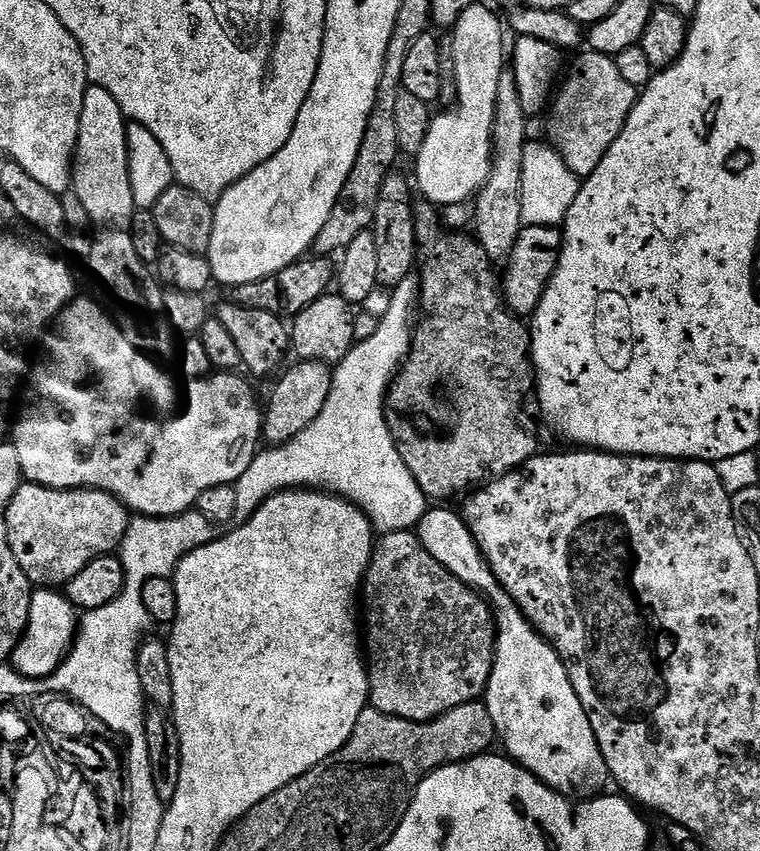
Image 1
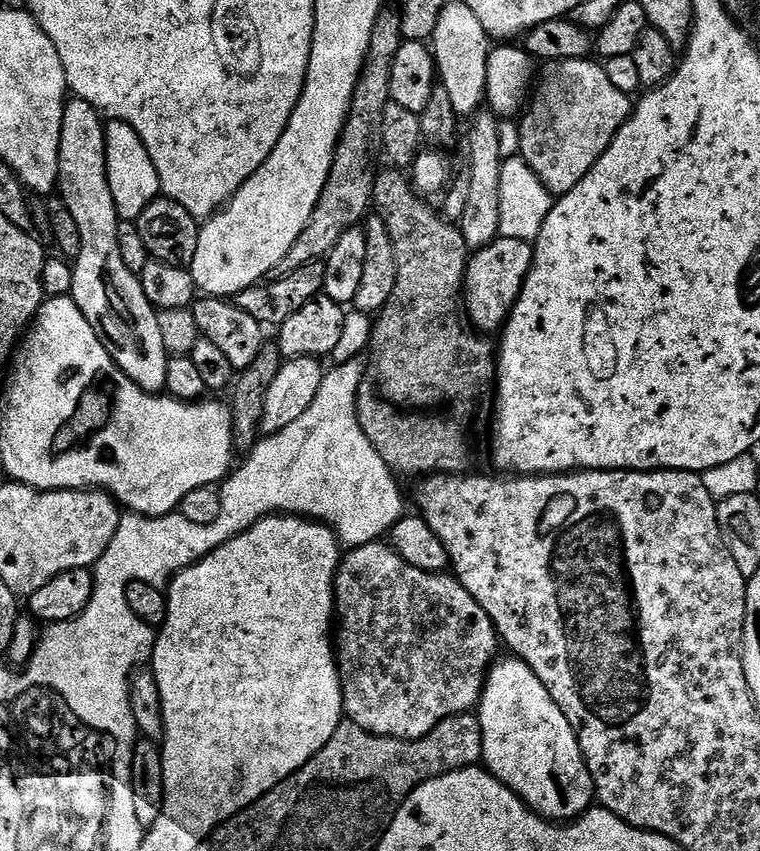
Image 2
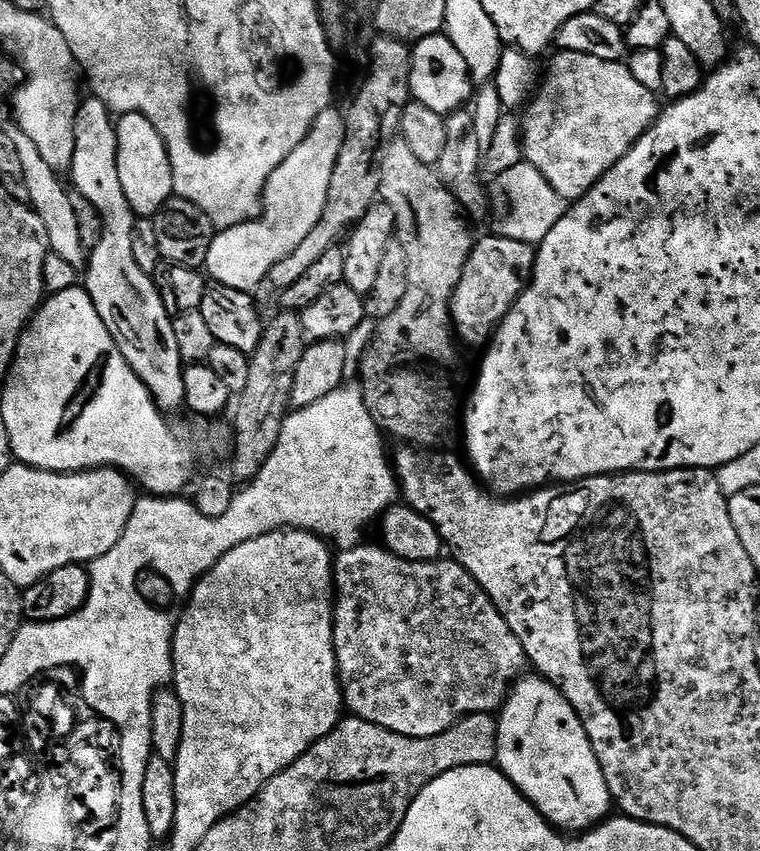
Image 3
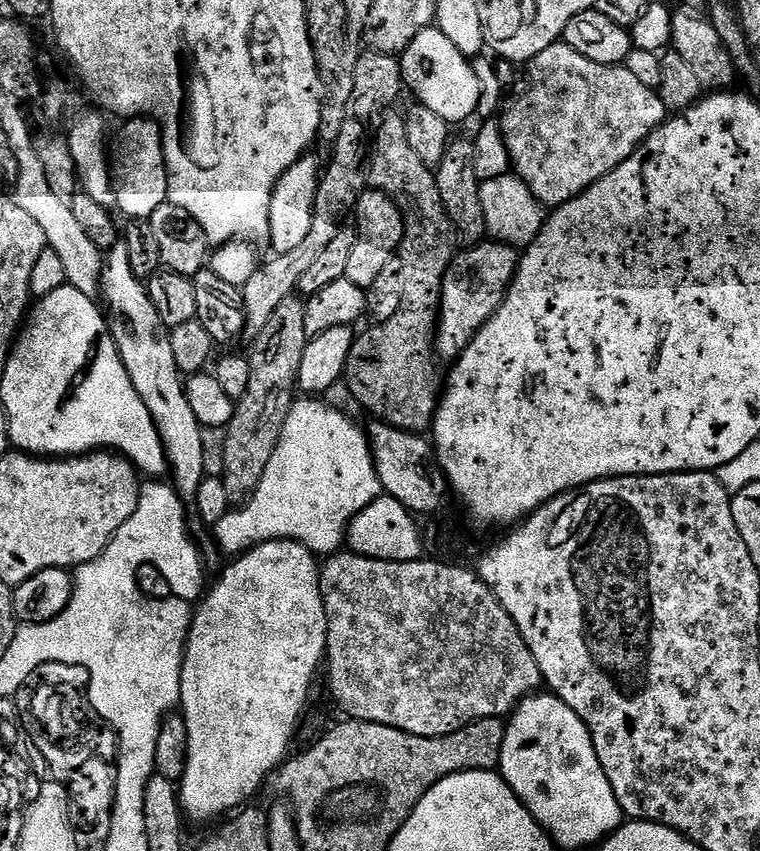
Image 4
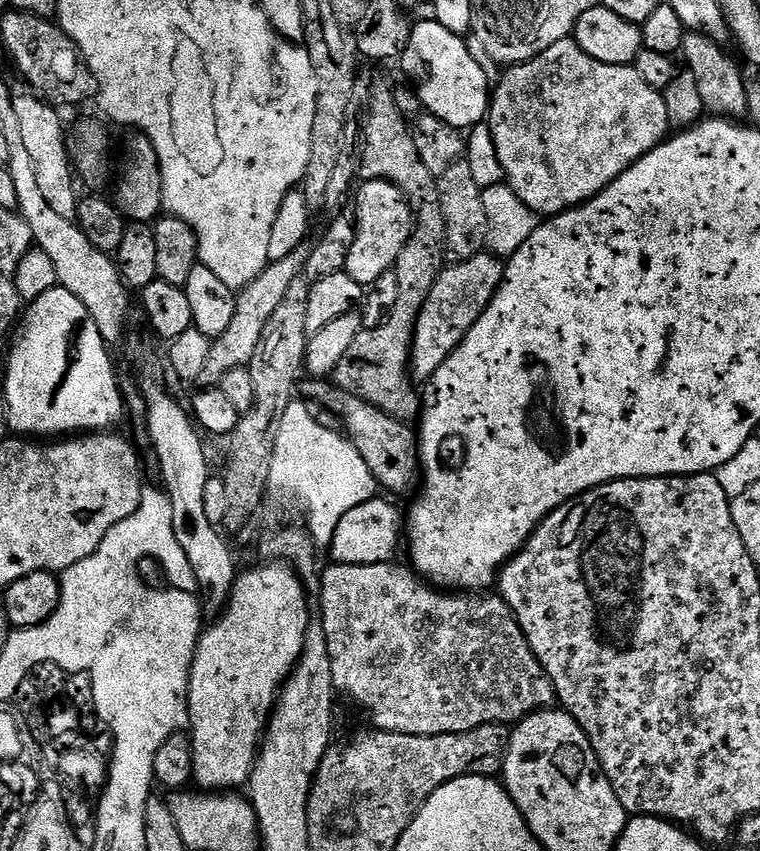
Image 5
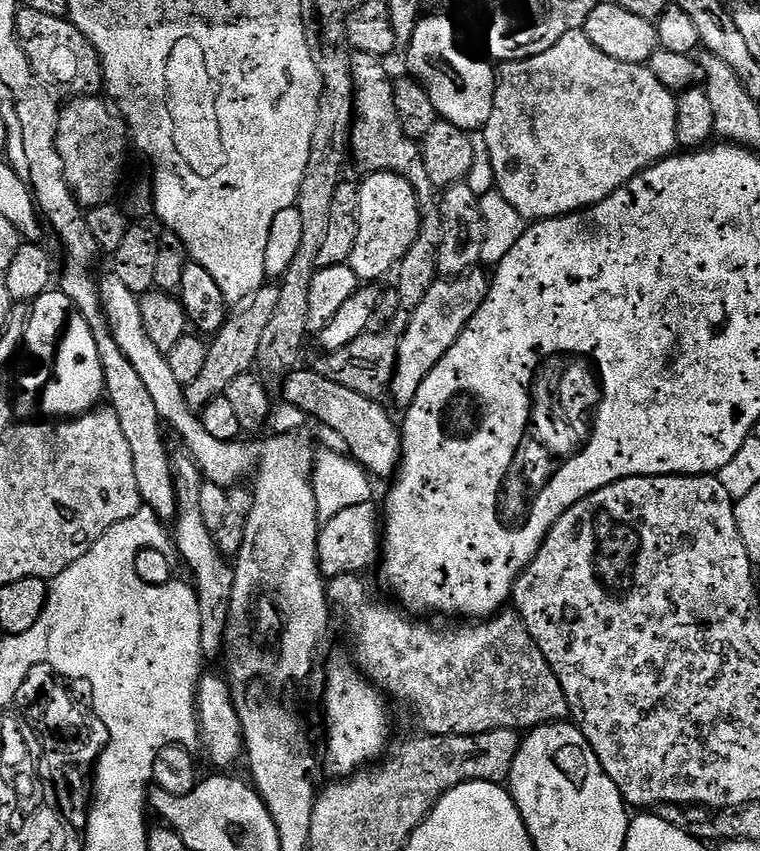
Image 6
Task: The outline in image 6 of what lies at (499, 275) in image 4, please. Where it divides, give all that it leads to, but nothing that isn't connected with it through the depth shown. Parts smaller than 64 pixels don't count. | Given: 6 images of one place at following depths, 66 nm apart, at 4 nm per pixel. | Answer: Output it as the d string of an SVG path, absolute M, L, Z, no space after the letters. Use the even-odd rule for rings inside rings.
M473 270L467 276L459 278L438 278L426 290L426 298L418 302L418 306L408 317L408 325L400 339L398 358L396 359L396 373L392 376L390 396L393 396L401 409L407 410L418 394L418 386L442 362L446 350L458 342L462 330L478 314L478 306L488 296L487 275L483 276L480 270Z

